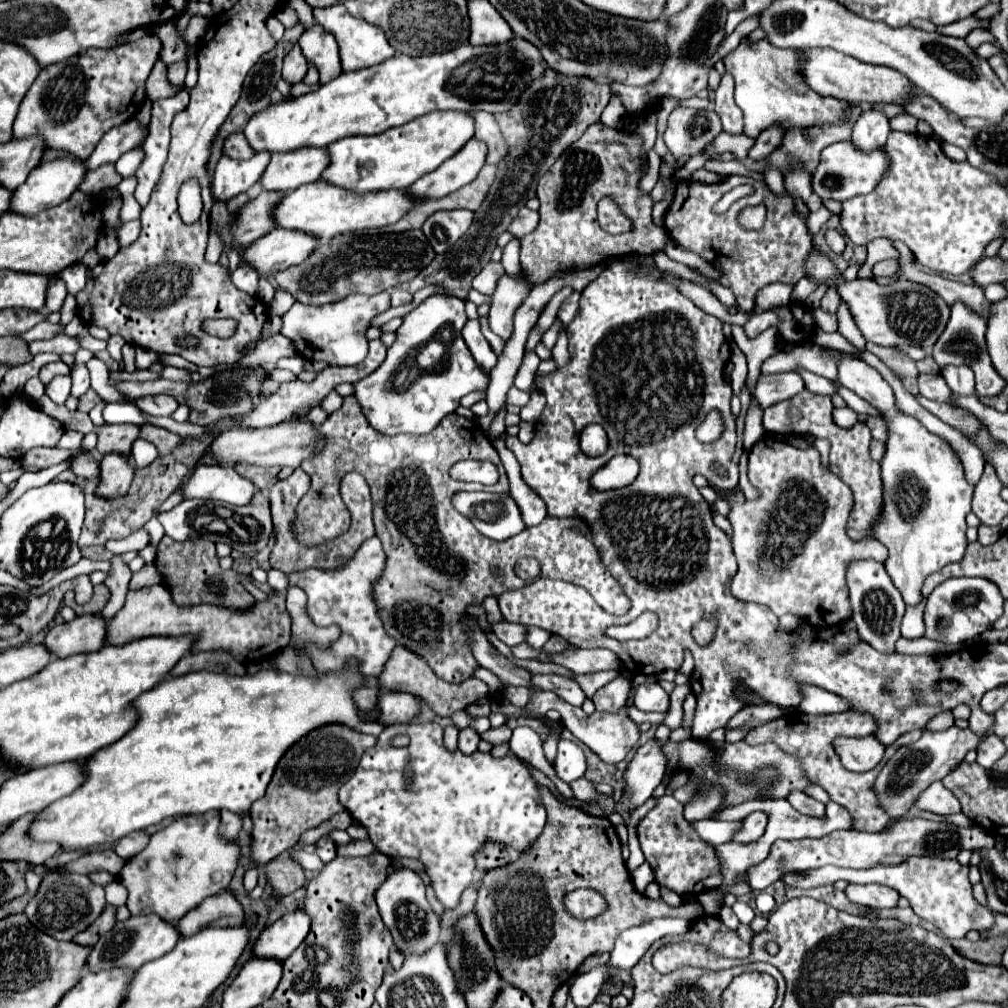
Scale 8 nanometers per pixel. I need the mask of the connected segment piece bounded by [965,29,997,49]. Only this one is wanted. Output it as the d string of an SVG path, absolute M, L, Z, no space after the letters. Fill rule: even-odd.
M981 29L971 31L971 33L965 37L965 41L967 41L973 49L979 47L979 45L983 45L983 43L991 43L991 45L997 47L997 41L991 37L991 33L989 33L989 31L981 31Z

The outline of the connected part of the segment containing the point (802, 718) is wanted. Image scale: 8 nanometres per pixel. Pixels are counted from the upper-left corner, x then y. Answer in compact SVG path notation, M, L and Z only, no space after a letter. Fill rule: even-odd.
M793 711L789 715L783 715L767 725L761 725L753 731L747 733L747 743L749 745L759 745L759 743L775 743L779 749L783 749L789 755L799 757L801 761L801 769L805 771L805 777L809 781L813 781L815 785L823 787L829 795L831 801L839 803L841 807L845 807L847 811L851 811L851 819L853 819L853 829L857 831L881 831L891 823L891 817L887 813L883 813L883 809L879 809L881 813L871 815L869 807L877 805L875 793L873 793L873 783L881 771L879 763L875 769L867 771L867 773L853 773L847 771L841 763L839 757L835 755L831 741L835 737L866 737L875 731L875 723L871 721L869 715L863 713L855 713L855 711L845 711L845 713L833 713L833 715L807 715L803 711Z

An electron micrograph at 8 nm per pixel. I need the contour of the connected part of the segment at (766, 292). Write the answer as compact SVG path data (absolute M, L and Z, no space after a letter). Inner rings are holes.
M771 283L767 287L763 287L755 299L755 307L757 311L765 311L769 307L777 307L777 305L787 305L789 297L791 297L793 287L785 285L785 283Z

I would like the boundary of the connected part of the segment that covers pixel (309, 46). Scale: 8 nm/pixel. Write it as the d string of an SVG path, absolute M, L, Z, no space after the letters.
M313 23L313 27L303 31L303 35L299 37L299 47L301 47L303 55L311 63L315 63L315 67L319 69L319 75L321 75L323 83L333 81L335 77L341 75L337 41L319 23Z

